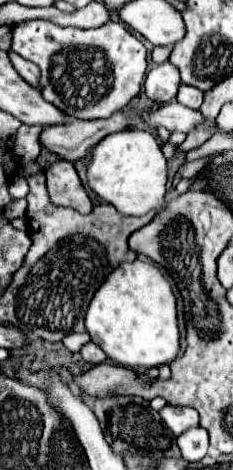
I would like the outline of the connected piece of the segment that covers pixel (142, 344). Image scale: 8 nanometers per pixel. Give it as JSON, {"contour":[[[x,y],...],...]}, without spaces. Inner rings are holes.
{"contour":[[[148,262],[120,264],[94,294],[86,312],[86,330],[106,356],[126,368],[146,370],[170,364],[180,352],[176,296],[164,274]]]}

